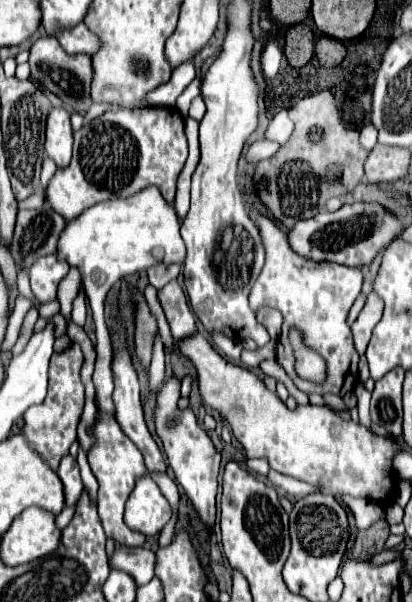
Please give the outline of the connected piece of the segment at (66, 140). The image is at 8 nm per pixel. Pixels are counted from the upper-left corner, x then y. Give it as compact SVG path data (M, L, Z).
M51 107L47 115L45 129L45 151L55 159L57 167L65 167L71 161L73 147L73 129L69 123L69 113L63 107Z

